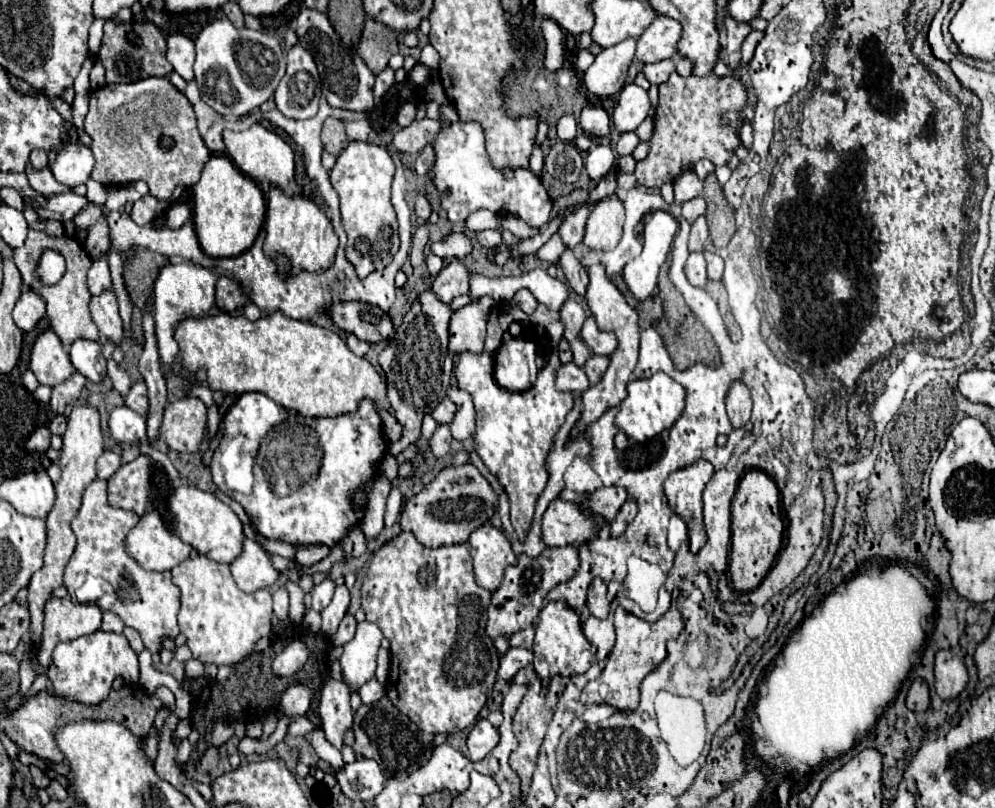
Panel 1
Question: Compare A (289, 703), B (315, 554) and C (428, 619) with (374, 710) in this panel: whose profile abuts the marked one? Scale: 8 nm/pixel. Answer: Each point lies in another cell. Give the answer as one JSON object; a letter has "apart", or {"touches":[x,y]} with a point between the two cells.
{"A":"apart","B":"apart","C":{"touches":[407,716]}}

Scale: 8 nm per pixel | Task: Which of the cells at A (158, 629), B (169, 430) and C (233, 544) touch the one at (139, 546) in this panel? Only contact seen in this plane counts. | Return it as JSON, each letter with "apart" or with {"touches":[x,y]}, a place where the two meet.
{"A":{"touches":[134,557]},"B":"apart","C":{"touches":[181,538]}}

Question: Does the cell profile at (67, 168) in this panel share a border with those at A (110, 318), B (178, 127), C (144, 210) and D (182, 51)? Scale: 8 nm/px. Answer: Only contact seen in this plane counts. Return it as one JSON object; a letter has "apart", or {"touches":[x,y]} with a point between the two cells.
{"A":"apart","B":{"touches":[95,160]},"C":"apart","D":"apart"}

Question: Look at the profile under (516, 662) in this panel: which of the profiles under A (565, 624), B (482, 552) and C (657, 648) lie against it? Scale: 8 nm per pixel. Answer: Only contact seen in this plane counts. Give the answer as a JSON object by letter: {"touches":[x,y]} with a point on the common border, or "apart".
{"A":{"touches":[533,655]},"B":"apart","C":"apart"}

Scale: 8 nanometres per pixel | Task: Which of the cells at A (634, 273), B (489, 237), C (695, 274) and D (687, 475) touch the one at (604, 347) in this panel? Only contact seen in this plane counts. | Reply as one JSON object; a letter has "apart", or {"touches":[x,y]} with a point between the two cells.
{"A":"apart","B":"apart","C":"apart","D":"apart"}

